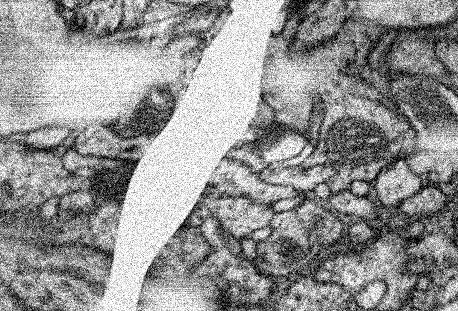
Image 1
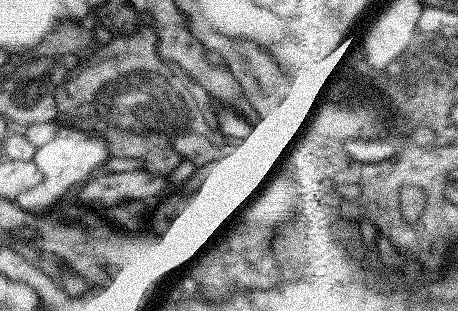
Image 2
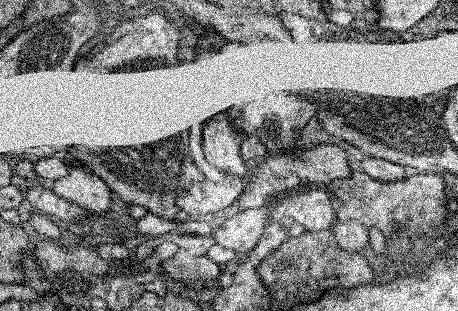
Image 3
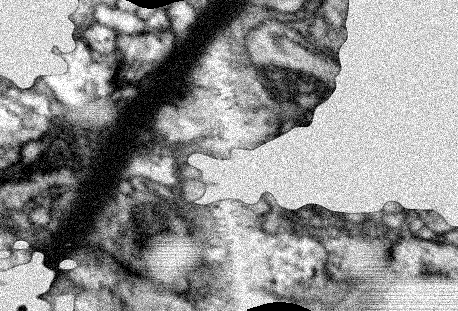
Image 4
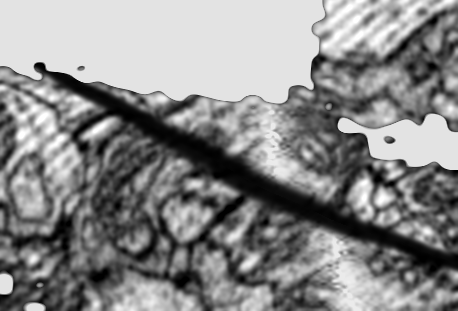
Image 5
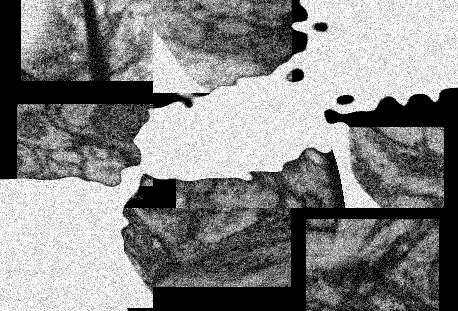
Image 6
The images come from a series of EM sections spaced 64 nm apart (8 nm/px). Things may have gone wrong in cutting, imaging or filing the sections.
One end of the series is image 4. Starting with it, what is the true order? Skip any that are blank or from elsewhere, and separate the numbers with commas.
4, 3, 1, 2, 6, 5

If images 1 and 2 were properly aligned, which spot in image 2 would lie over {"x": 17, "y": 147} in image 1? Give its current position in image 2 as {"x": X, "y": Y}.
{"x": 402, "y": 157}

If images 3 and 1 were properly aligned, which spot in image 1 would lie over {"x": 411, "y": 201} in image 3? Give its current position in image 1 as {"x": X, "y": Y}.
{"x": 18, "y": 170}

